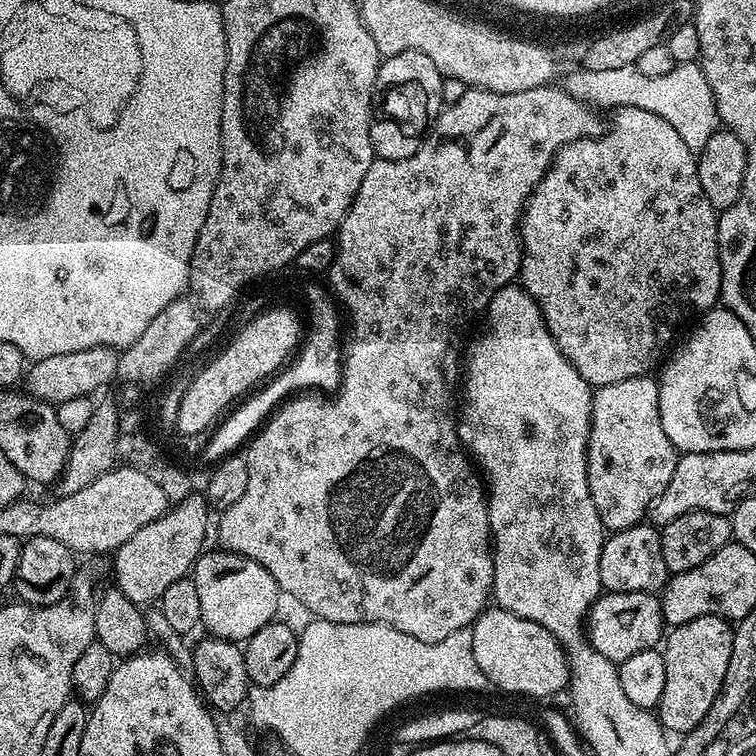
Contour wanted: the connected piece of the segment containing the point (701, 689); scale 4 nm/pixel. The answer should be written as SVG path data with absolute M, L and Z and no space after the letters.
M699 616L685 624L675 625L667 633L662 644L666 662L666 687L662 690L658 719L669 733L683 734L694 730L694 726L698 726L698 722L702 722L702 718L706 718L706 710L710 710L710 706L722 686L722 678L726 675L726 665L730 663L733 631L733 625L722 616Z

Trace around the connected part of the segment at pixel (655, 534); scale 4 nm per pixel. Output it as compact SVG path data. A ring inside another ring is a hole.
M641 522L623 528L620 532L612 532L602 546L602 558L598 562L598 578L604 592L651 592L659 593L670 579L666 566L666 558L662 558L662 542L660 541L660 528L648 522Z

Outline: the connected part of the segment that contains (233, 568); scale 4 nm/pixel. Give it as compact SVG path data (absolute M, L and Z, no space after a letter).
M205 550L192 566L190 578L198 586L198 603L202 606L201 625L208 624L209 637L246 642L262 626L277 619L282 593L271 574L258 562L227 550Z

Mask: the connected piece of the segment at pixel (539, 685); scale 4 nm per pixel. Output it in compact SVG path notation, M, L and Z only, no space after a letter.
M488 606L471 625L470 631L474 660L484 674L492 676L493 682L505 684L509 690L546 692L549 696L569 687L564 645L557 642L550 630L538 626L538 622L530 622L499 606Z

